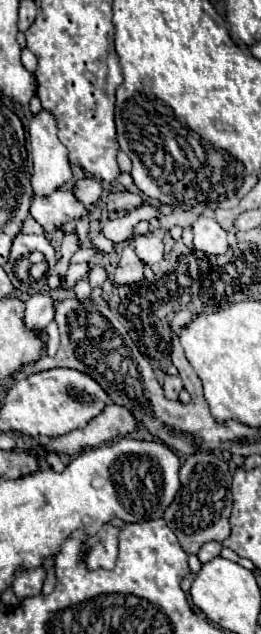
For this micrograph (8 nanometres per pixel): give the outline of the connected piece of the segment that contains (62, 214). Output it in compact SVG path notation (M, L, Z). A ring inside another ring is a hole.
M56 190L48 198L34 198L30 214L46 232L54 232L70 220L84 218L88 210L70 190Z

